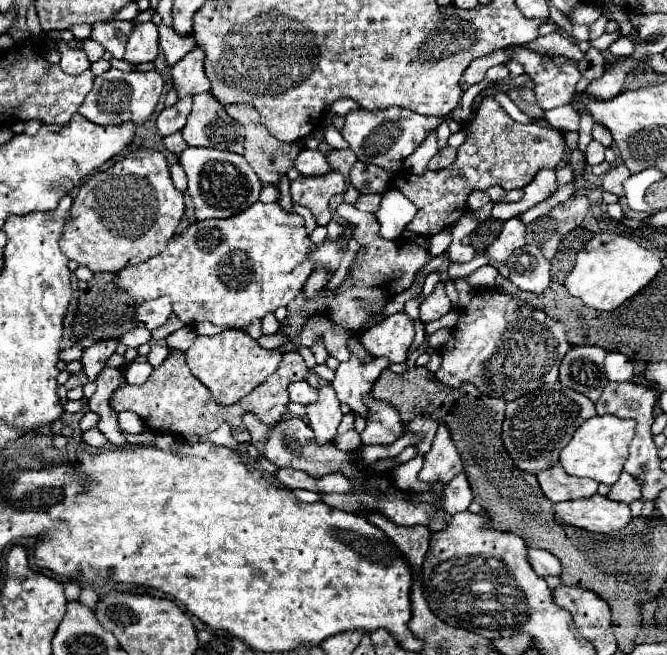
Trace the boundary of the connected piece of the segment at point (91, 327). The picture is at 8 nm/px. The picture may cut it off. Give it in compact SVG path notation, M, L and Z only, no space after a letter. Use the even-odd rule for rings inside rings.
M97 272L89 282L77 282L73 288L73 300L69 300L65 318L63 318L63 334L65 338L75 340L85 351L97 340L121 338L125 332L137 328L137 308L139 302L125 294L115 282L113 274Z

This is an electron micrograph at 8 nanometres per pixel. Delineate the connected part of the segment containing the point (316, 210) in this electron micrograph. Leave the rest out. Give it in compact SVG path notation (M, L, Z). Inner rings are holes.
M331 170L323 176L317 176L317 178L299 176L297 180L291 180L293 204L309 208L319 226L327 226L331 220L329 198L333 194L343 194L345 190L347 190L345 176L337 170Z

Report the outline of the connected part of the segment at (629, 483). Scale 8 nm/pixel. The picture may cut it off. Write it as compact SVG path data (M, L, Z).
M621 472L621 478L611 486L607 498L609 500L615 500L615 502L631 504L633 500L639 500L641 498L641 486L635 482L635 478L631 474Z

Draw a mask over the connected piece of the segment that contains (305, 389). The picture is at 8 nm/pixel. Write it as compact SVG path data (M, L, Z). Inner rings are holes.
M305 380L293 382L293 386L289 386L289 398L291 398L293 402L299 402L299 404L309 406L309 404L317 402L317 390L311 388Z

